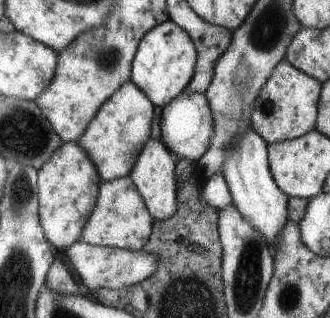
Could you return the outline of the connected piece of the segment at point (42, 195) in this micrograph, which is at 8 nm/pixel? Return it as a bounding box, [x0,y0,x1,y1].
[38,142,102,252]

